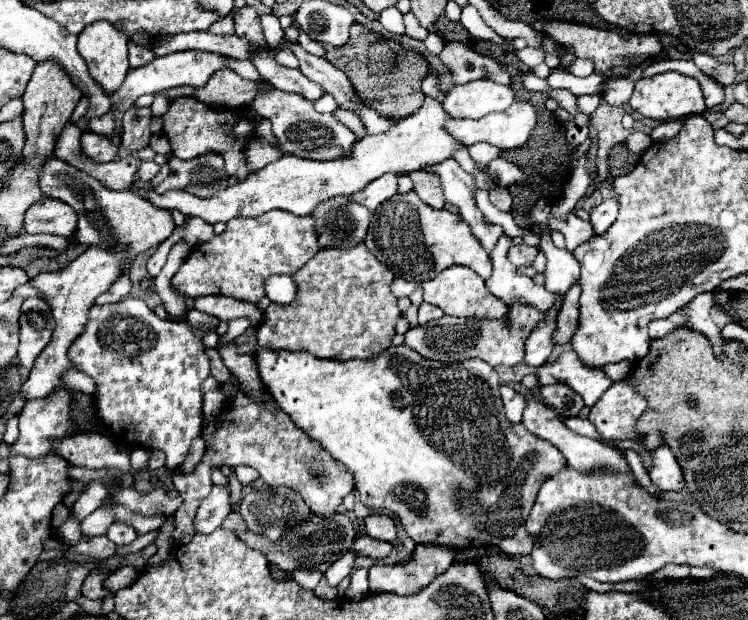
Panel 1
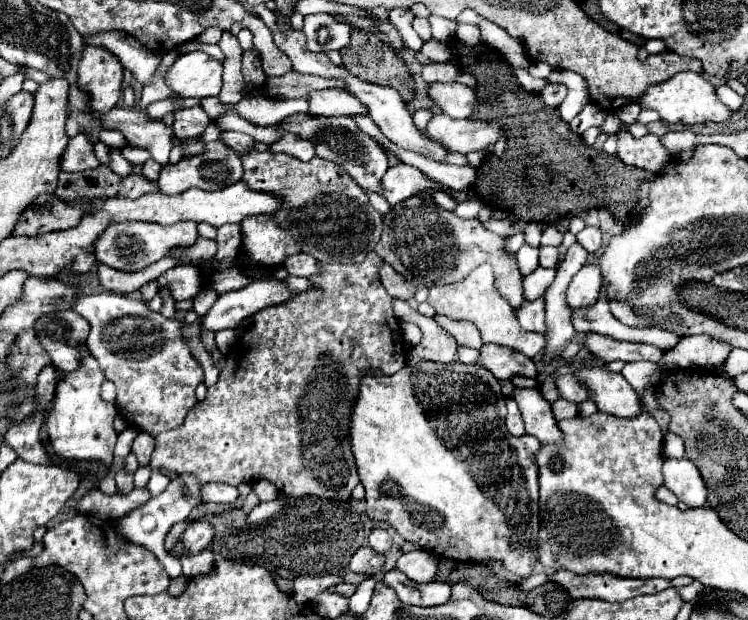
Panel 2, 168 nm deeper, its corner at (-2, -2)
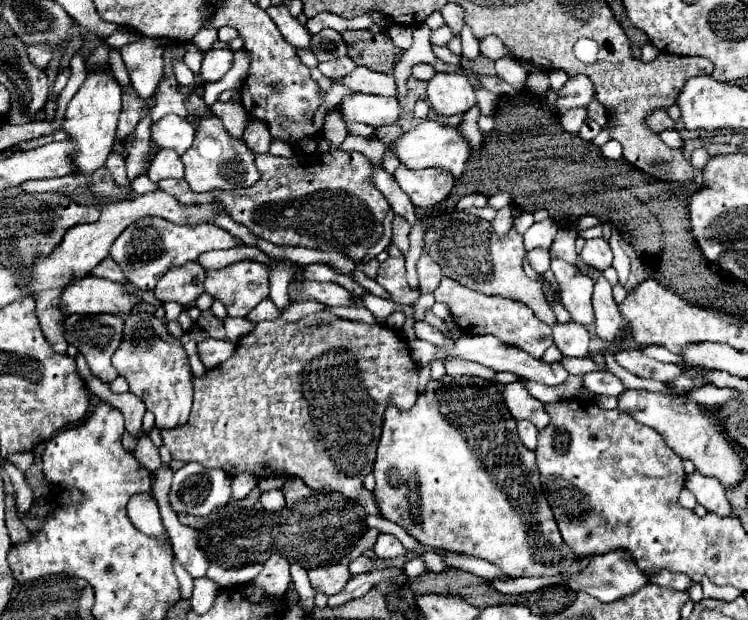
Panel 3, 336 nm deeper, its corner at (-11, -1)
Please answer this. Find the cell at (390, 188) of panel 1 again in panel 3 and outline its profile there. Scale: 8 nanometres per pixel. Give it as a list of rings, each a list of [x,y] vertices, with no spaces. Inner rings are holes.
[[[400,165],[396,169],[396,181],[400,189],[412,199],[416,207],[434,207],[440,203],[450,189],[454,187],[454,177],[444,169],[404,169]]]

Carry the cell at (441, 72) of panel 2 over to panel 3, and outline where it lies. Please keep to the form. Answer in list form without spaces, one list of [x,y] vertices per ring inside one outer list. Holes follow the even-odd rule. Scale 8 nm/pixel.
[[[420,63],[420,65],[412,67],[412,75],[410,77],[418,79],[418,81],[430,81],[432,75],[434,75],[434,67],[428,65],[428,63]]]

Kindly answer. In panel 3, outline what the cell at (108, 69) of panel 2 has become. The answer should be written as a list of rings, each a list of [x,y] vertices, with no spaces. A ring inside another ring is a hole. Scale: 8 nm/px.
[[[106,69],[90,73],[84,85],[68,103],[66,115],[62,119],[62,129],[68,133],[68,139],[76,143],[76,151],[72,153],[72,163],[76,167],[74,173],[92,175],[96,169],[104,167],[114,145],[120,109],[122,109],[122,87],[118,85],[118,81]]]

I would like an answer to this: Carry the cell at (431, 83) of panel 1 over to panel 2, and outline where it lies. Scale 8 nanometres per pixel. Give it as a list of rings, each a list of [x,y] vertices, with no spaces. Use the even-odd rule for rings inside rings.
[[[420,109],[412,115],[412,120],[419,130],[423,130],[432,117],[433,113],[430,110]]]

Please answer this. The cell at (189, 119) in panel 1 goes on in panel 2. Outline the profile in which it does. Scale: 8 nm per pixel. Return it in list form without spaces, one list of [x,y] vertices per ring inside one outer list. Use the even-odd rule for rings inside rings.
[[[197,136],[197,138],[185,138],[181,140],[183,148],[185,148],[185,158],[187,156],[193,156],[193,154],[201,154],[201,150],[205,148],[205,142]]]

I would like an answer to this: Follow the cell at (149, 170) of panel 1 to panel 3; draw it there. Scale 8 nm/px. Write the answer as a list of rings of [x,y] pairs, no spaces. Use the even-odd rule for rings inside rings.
[[[162,149],[156,159],[152,161],[150,173],[148,173],[150,181],[162,181],[162,179],[182,179],[184,177],[184,165],[180,161],[180,155],[172,149]]]

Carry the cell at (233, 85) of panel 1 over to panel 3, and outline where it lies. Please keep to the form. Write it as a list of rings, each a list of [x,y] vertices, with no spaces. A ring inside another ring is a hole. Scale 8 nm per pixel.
[[[356,67],[352,75],[346,75],[338,81],[344,81],[354,91],[360,93],[370,93],[370,95],[386,95],[386,97],[396,97],[398,95],[398,83],[394,75],[386,73],[376,73],[370,71],[368,67]]]

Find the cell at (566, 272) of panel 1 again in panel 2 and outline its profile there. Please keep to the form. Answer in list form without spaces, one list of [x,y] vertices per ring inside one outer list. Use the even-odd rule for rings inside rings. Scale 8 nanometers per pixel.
[[[585,264],[571,280],[565,296],[567,304],[573,308],[579,306],[591,306],[597,302],[601,288],[601,272],[597,264]]]

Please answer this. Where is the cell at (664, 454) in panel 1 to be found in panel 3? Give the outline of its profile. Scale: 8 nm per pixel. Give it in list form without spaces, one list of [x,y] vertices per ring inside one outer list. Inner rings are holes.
[[[692,473],[686,477],[686,489],[690,489],[698,503],[710,511],[710,513],[716,513],[720,517],[728,517],[732,515],[732,507],[726,499],[726,491],[724,487],[714,479],[714,477],[700,477],[700,473]]]

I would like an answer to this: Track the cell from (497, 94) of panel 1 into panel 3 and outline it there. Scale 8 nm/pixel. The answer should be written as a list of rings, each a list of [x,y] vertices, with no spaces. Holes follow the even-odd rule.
[[[436,73],[428,81],[428,101],[436,115],[452,117],[466,113],[476,105],[476,95],[470,81],[456,73]]]

